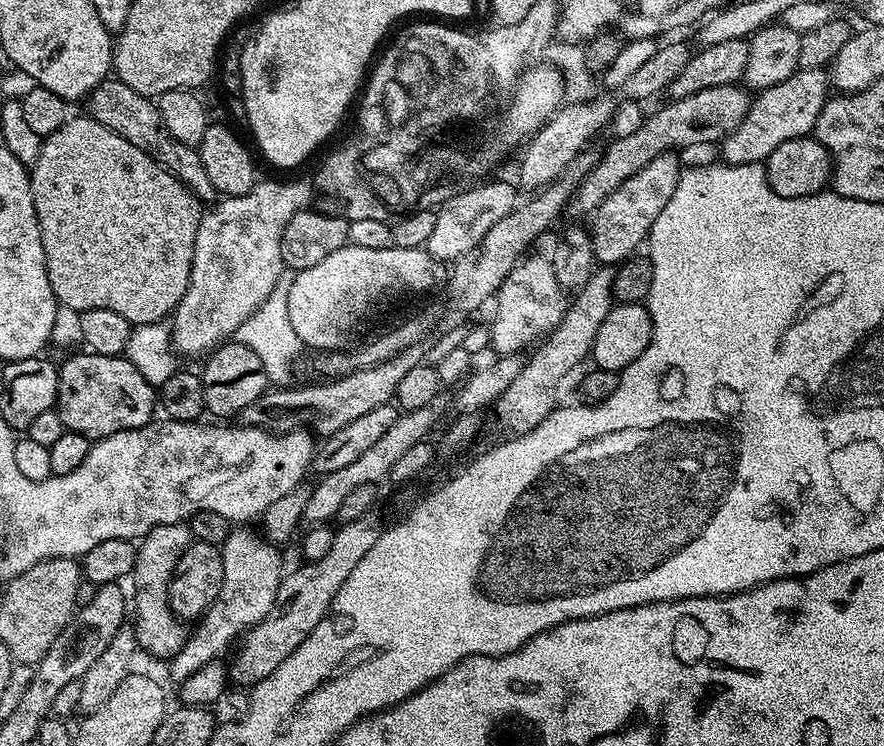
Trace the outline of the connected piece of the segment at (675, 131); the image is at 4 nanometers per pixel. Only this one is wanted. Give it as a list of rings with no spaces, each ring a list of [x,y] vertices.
[[[734,83],[710,86],[710,90],[698,90],[698,94],[690,94],[681,100],[672,98],[669,101],[665,108],[658,109],[653,116],[652,113],[645,115],[642,126],[638,126],[634,134],[613,139],[612,145],[600,152],[600,161],[584,175],[569,200],[567,215],[587,217],[595,213],[596,207],[610,198],[610,194],[614,194],[614,190],[618,190],[618,186],[622,186],[622,182],[630,178],[630,174],[638,174],[638,170],[642,170],[642,166],[646,166],[646,162],[652,162],[658,154],[681,150],[680,148],[696,148],[699,144],[719,145],[748,113],[750,92],[747,87]]]

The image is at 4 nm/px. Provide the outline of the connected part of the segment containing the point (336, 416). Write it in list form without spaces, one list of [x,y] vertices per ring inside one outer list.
[[[427,343],[406,346],[406,350],[402,350],[402,354],[394,354],[390,362],[378,362],[378,366],[370,366],[366,370],[356,368],[350,374],[324,382],[328,384],[312,384],[309,388],[280,386],[266,391],[257,400],[250,402],[246,410],[240,412],[239,423],[250,428],[264,428],[277,434],[311,430],[321,437],[329,436],[334,434],[334,430],[342,430],[342,426],[354,422],[361,414],[389,403],[396,395],[398,382],[402,382],[403,376],[414,370],[414,366],[425,363],[427,354]]]

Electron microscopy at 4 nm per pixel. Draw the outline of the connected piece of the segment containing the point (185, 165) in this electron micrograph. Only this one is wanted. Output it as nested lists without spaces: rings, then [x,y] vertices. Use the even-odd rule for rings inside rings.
[[[115,78],[103,80],[93,92],[86,97],[87,115],[93,120],[102,122],[114,134],[122,134],[126,142],[134,142],[138,150],[156,157],[156,161],[170,174],[174,174],[194,193],[202,202],[212,202],[217,199],[218,193],[214,182],[206,174],[206,166],[202,166],[202,158],[199,151],[193,145],[178,142],[160,117],[160,109],[149,97],[138,94],[138,90],[130,90],[123,82]]]

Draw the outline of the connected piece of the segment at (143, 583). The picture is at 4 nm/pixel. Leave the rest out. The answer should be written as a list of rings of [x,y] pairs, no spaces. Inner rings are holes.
[[[181,522],[150,530],[139,541],[136,549],[136,561],[130,577],[130,604],[134,612],[136,608],[134,631],[137,645],[141,649],[145,648],[152,656],[176,656],[190,635],[189,625],[177,617],[168,604],[168,583],[171,582],[172,571],[189,543],[187,523]]]

